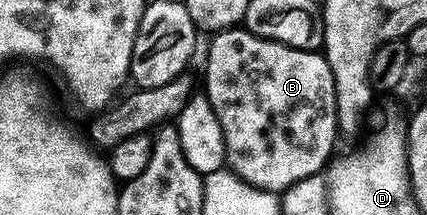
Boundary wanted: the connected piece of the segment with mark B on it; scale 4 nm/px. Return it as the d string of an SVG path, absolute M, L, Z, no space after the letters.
M229 28L211 35L204 86L221 125L226 162L233 174L259 190L283 192L310 176L321 173L338 139L334 76L323 53L290 48L281 42L259 38L243 28Z

